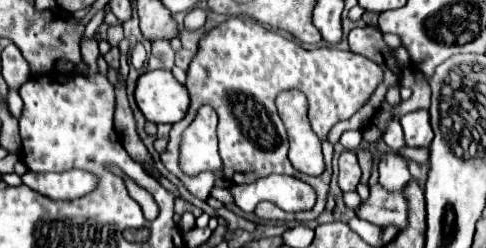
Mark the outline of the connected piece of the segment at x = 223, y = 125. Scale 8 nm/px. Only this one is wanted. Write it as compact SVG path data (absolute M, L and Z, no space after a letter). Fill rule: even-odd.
M229 18L217 28L205 32L199 40L197 54L193 56L187 70L187 90L191 94L191 106L187 116L173 124L169 144L163 152L165 168L175 174L185 188L197 196L199 200L209 198L209 190L215 186L215 172L201 172L195 176L187 176L179 166L179 144L185 128L197 116L201 106L211 106L219 114L217 138L219 138L219 154L223 158L223 178L233 184L251 184L269 174L289 174L305 180L317 190L319 208L309 212L283 212L275 204L267 201L260 202L255 208L255 216L263 220L315 220L325 210L325 200L329 194L329 182L333 173L332 158L333 144L327 140L329 130L339 122L351 118L359 106L371 96L377 84L383 80L383 70L369 58L363 58L351 50L341 50L337 46L323 46L315 50L305 50L293 40L287 40L259 22ZM299 90L305 94L309 104L309 124L313 132L322 142L322 153L325 156L325 172L321 176L307 176L295 170L287 158L289 140L285 132L285 124L277 114L275 98L279 92Z

